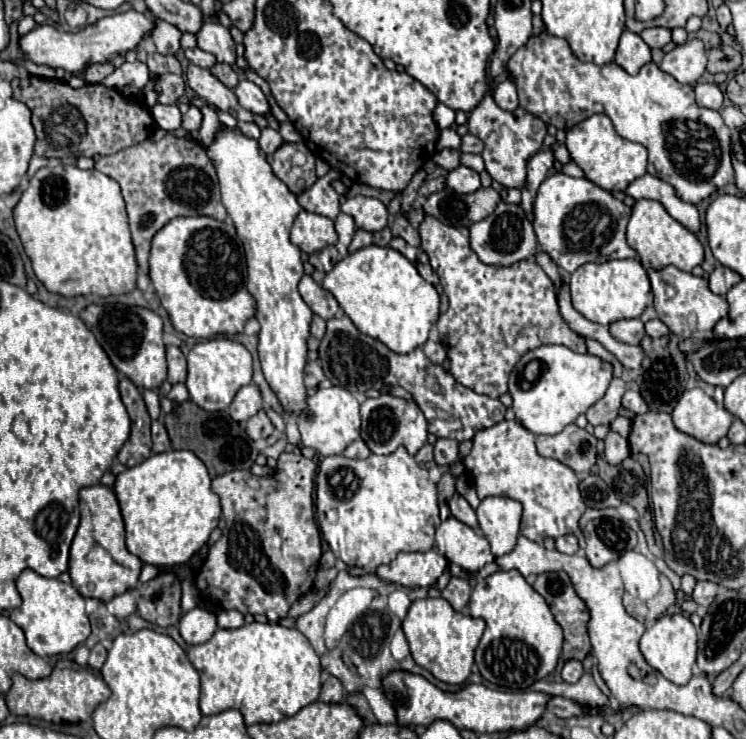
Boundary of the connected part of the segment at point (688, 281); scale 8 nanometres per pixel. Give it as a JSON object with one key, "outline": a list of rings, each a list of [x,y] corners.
{"outline":[[[672,265],[662,271],[648,271],[648,277],[652,283],[653,306],[658,319],[682,339],[692,337],[694,333],[710,335],[714,331],[714,325],[728,315],[728,301],[722,295],[714,295],[708,287],[708,281],[702,277],[684,273]]]}

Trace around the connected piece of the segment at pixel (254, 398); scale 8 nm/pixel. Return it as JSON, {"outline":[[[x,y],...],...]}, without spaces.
{"outline":[[[250,383],[246,387],[240,387],[236,397],[230,403],[230,417],[234,421],[246,421],[252,415],[256,415],[262,409],[262,395],[258,391],[258,385]]]}

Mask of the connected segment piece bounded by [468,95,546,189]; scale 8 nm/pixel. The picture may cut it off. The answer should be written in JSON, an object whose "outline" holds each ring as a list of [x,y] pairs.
{"outline":[[[486,95],[470,113],[468,131],[484,141],[482,159],[486,163],[486,171],[490,173],[490,177],[506,189],[522,189],[526,185],[526,163],[542,147],[542,141],[546,137],[546,125],[538,117],[530,115],[520,107],[512,113],[502,111],[492,99],[492,95]]]}

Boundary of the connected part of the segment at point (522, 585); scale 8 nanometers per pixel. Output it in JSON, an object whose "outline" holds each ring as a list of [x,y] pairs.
{"outline":[[[496,571],[480,579],[472,591],[468,609],[472,617],[486,621],[474,655],[478,671],[486,681],[508,691],[526,691],[556,669],[562,651],[562,627],[556,623],[544,597],[526,583],[520,571]]]}

